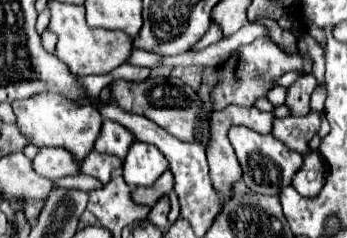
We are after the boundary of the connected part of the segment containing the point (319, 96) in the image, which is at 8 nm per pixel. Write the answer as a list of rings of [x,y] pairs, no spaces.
[[[318,84],[315,88],[310,101],[310,107],[312,111],[322,112],[324,111],[324,104],[327,96],[327,89],[325,84]]]

